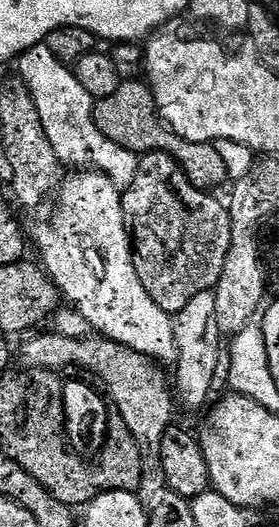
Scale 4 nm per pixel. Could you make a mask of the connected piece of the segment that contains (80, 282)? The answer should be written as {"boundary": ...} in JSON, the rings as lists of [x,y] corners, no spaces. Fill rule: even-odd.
{"boundary":[[[78,169],[61,180],[61,195],[62,204],[55,209],[50,227],[38,231],[40,263],[51,283],[99,336],[147,355],[159,364],[173,364],[178,358],[174,320],[140,285],[122,212],[122,191],[100,171]]]}

